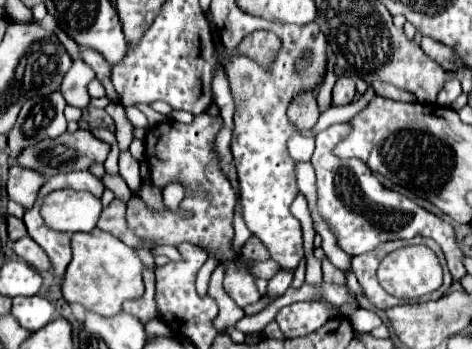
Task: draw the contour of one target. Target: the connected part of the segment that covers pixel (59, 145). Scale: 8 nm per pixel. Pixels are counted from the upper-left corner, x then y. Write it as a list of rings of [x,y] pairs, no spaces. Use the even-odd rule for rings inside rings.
[[[78,129],[74,133],[62,133],[58,135],[56,139],[46,139],[46,141],[40,141],[38,145],[34,147],[28,147],[20,153],[18,157],[18,163],[22,167],[28,167],[28,169],[34,169],[46,177],[52,177],[56,173],[70,173],[70,171],[84,171],[88,169],[92,163],[104,163],[106,157],[110,153],[110,145],[96,139],[90,131],[86,129]]]

